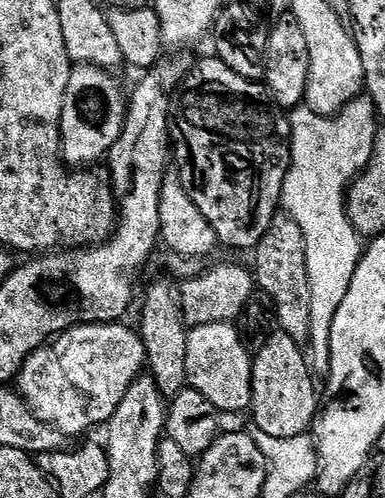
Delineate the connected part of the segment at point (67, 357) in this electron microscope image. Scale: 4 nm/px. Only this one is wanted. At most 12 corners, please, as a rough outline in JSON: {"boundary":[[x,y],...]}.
{"boundary":[[126,323],[78,325],[16,389],[67,438],[109,422],[145,365]]}

